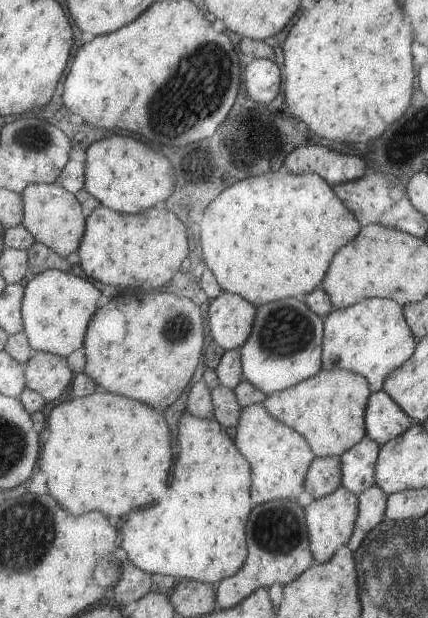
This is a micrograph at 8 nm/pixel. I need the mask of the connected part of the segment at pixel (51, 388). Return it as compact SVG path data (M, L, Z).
M38 351L25 365L29 388L44 396L47 402L60 400L64 390L75 380L76 374L70 370L68 358Z

